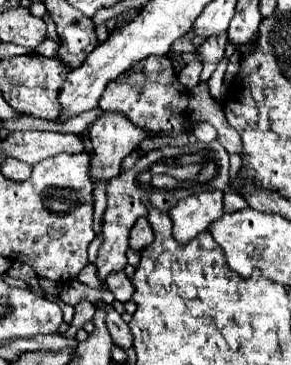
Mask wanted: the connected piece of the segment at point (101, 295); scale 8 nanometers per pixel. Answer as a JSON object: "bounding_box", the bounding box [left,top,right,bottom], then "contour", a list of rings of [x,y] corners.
{"bounding_box":[59,281,113,305],"contour":[[[69,281],[63,285],[61,293],[59,293],[61,301],[69,303],[69,305],[77,305],[79,301],[89,301],[95,305],[95,301],[103,301],[103,303],[113,303],[113,295],[109,289],[91,289],[79,281]]]}

